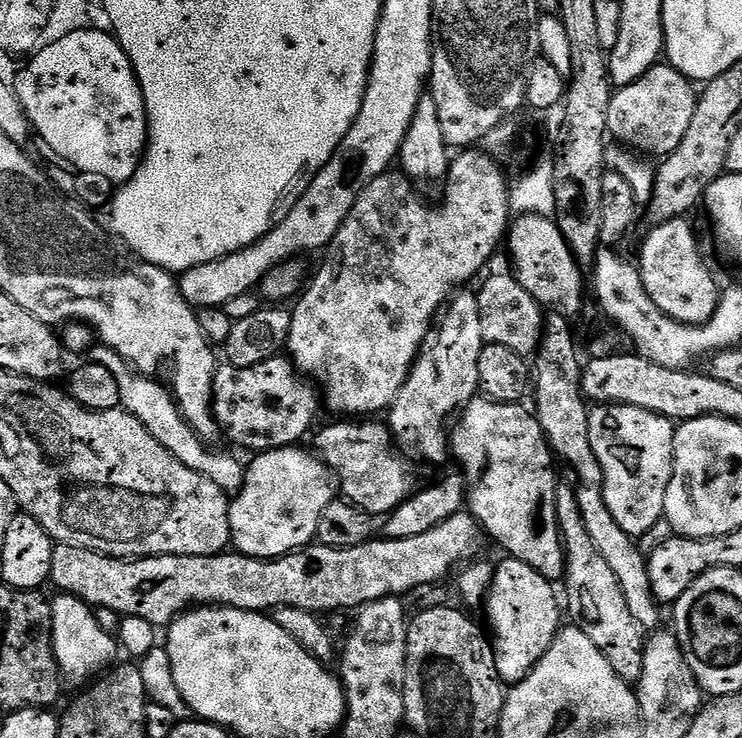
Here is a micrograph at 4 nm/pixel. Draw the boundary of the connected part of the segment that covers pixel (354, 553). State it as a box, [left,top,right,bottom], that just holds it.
[50,510,482,626]

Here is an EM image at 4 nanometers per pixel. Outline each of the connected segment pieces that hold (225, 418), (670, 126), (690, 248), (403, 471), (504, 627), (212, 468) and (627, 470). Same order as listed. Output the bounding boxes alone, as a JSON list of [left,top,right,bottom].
[[212,355,322,453],[608,64,698,156],[638,217,722,325],[311,419,418,518],[484,557,562,686],[87,344,244,494],[588,404,676,538]]

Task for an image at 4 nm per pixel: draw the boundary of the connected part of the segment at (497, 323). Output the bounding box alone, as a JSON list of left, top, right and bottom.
[476,275,545,358]

